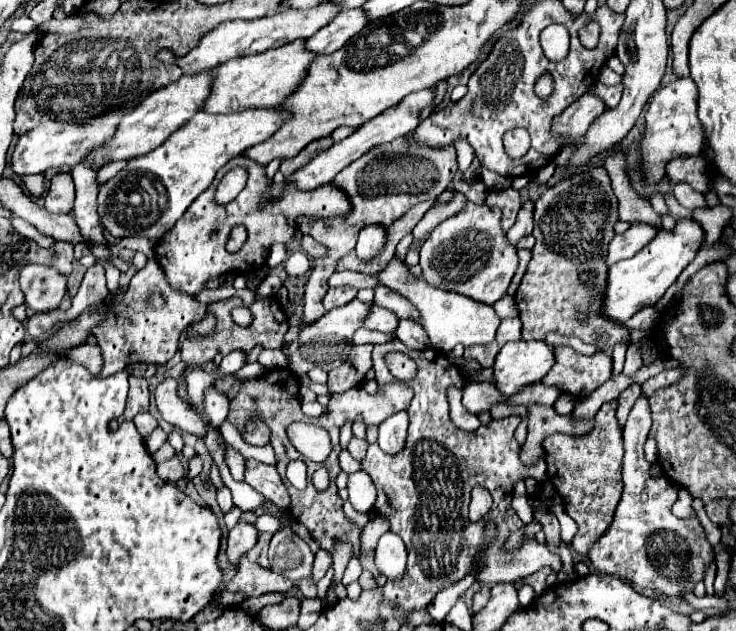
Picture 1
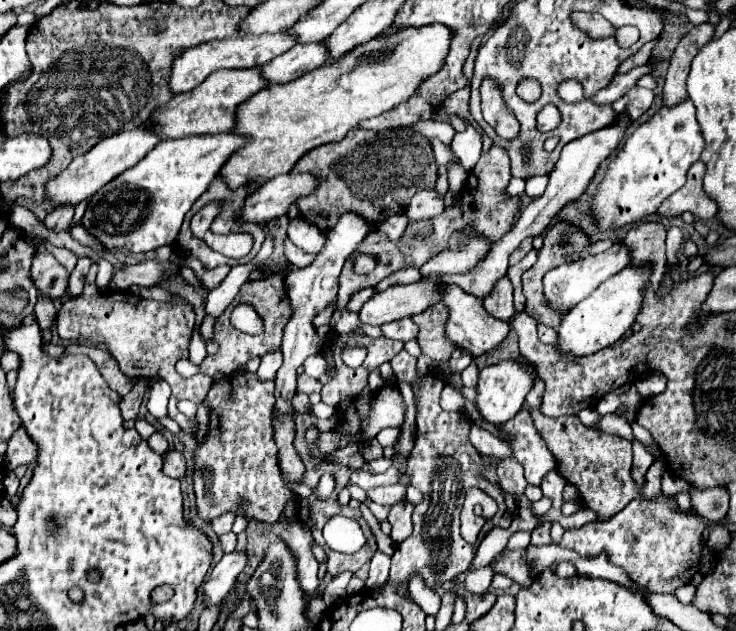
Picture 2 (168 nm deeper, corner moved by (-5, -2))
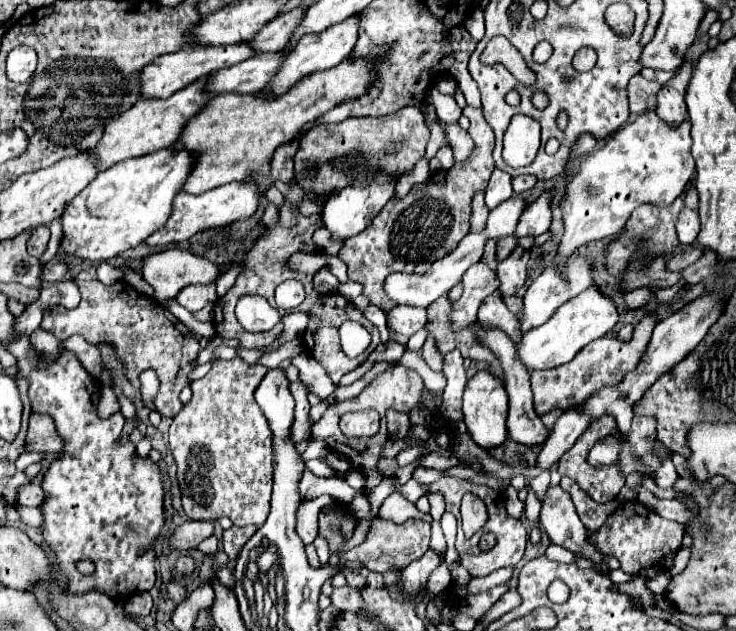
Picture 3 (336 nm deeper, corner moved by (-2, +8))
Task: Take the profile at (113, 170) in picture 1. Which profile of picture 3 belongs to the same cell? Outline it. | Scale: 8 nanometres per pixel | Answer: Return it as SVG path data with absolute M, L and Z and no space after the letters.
M56 218L52 221L50 226L51 237L47 245L47 250L41 256L41 262L49 262L58 252L60 241L63 235L62 224L60 218Z

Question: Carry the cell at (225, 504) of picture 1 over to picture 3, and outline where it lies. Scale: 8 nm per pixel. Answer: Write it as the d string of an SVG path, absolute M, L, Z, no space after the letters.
M187 520L181 524L171 536L171 548L189 550L197 546L201 540L213 534L213 522L209 520Z

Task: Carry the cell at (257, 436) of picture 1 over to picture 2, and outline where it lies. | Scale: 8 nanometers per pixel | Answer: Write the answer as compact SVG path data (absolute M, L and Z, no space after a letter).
M238 372L226 376L212 384L204 400L210 406L208 434L194 452L194 494L198 518L212 522L214 518L234 512L236 516L246 516L262 524L280 522L282 508L288 500L288 488L284 488L280 478L280 468L276 460L276 442L272 436L272 404L274 404L274 382L260 380L256 372Z

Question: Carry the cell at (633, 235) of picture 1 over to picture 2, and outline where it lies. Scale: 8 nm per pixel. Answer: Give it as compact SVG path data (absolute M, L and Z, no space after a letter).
M614 244L612 248L608 248L602 254L584 258L584 260L576 260L576 262L564 262L558 268L550 270L544 276L544 296L546 302L552 310L556 312L570 312L580 300L584 300L586 296L590 296L604 280L608 280L610 276L618 274L622 268L626 268L630 262L628 258L628 248L624 244Z

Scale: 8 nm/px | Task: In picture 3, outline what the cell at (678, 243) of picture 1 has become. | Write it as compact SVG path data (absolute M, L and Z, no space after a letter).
M591 286L589 290L583 290L577 298L571 298L569 302L565 302L565 306L559 306L549 322L529 330L523 336L523 342L517 346L517 354L521 362L527 366L527 370L555 368L573 360L573 356L581 348L605 336L609 330L615 328L617 322L619 322L619 312L615 308L613 298L603 294L599 286Z

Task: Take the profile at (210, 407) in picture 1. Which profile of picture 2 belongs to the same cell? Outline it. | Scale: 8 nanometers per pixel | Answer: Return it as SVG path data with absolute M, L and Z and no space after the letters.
M90 268L86 276L84 294L76 300L66 300L56 314L56 334L62 340L90 342L108 346L110 354L116 358L120 370L130 378L162 378L172 388L172 398L168 404L168 416L182 428L182 432L196 436L198 420L188 418L178 410L180 400L202 402L213 384L212 378L182 378L176 372L176 362L188 358L188 344L194 330L194 312L188 302L176 296L172 304L158 304L156 300L140 300L138 296L108 290L100 292L96 288L96 274Z

